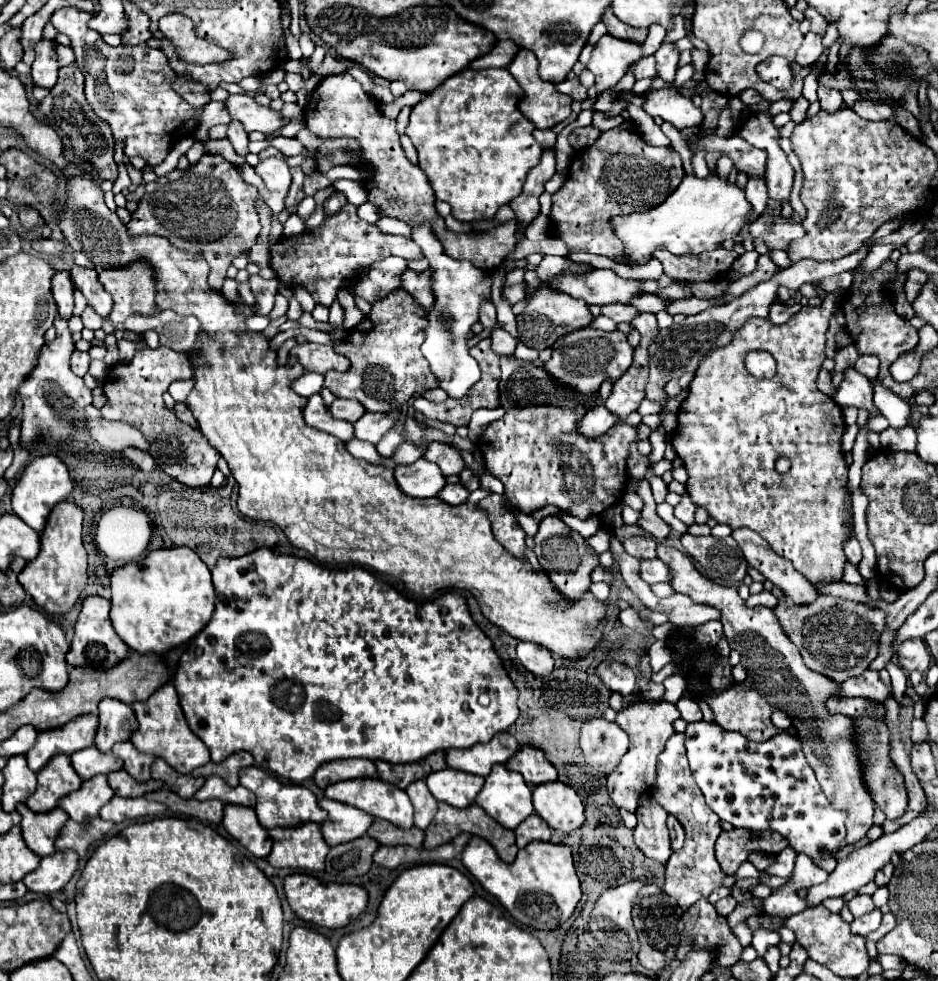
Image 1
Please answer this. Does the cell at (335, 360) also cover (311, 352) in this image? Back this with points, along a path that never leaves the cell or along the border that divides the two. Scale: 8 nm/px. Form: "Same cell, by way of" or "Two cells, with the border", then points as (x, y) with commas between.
Same cell, by way of (323, 356)

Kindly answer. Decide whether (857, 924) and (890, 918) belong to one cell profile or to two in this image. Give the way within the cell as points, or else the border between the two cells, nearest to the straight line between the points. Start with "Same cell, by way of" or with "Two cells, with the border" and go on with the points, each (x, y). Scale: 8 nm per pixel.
Two cells, with the border (866, 939), (867, 936), (870, 933), (872, 933), (872, 931), (876, 931), (876, 929), (878, 929), (880, 923), (882, 922), (883, 915)

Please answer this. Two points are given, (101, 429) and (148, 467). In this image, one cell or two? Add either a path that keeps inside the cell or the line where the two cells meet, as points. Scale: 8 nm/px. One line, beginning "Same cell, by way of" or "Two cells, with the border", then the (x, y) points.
Two cells, with the border (122, 453), (124, 452), (124, 449), (134, 448), (137, 450), (141, 449), (143, 452), (151, 454)

